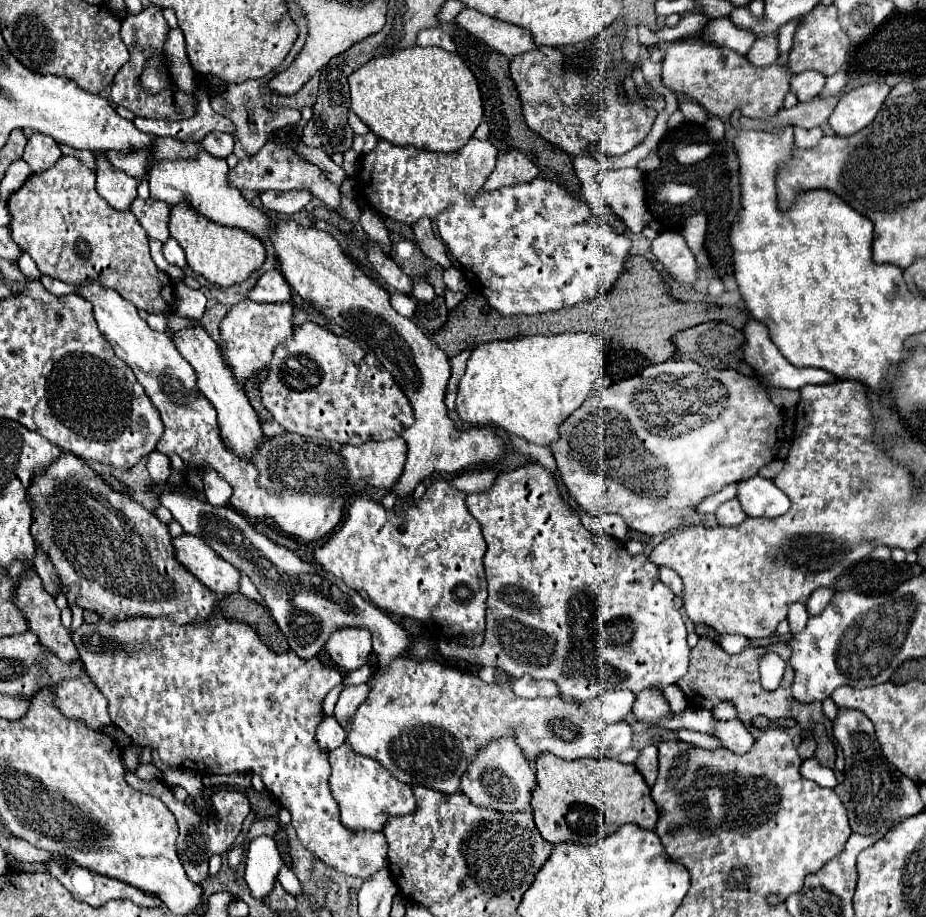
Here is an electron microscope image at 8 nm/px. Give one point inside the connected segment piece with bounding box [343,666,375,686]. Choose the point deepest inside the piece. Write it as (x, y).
(364, 673)

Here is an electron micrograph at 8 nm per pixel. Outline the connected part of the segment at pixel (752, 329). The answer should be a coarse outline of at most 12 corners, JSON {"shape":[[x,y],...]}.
{"shape":[[751,320],[745,362],[763,386],[799,390],[839,378],[793,366],[771,342],[765,324]]}

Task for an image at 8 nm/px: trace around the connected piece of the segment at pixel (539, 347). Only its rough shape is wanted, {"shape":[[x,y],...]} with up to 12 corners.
{"shape":[[595,334],[481,344],[457,412],[549,446],[601,378]]}

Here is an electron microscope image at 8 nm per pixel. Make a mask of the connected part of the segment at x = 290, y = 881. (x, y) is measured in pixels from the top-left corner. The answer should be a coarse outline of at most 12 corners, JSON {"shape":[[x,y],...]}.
{"shape":[[289,866],[279,870],[279,882],[289,894],[299,894],[301,886]]}

